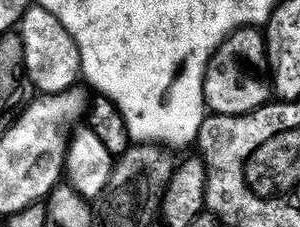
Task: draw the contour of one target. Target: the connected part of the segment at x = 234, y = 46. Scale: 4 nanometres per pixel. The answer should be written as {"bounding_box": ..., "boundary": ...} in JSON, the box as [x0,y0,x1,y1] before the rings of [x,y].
{"bounding_box":[204,26,270,116],"boundary":[[[249,26],[247,28],[239,28],[237,32],[232,33],[222,42],[222,46],[212,56],[212,60],[208,63],[208,69],[204,75],[204,103],[209,113],[218,116],[248,116],[252,112],[257,112],[269,103],[270,90],[262,90],[258,84],[254,84],[252,80],[248,80],[242,74],[242,60],[256,60],[256,58],[266,58],[266,36],[259,27]]]}

